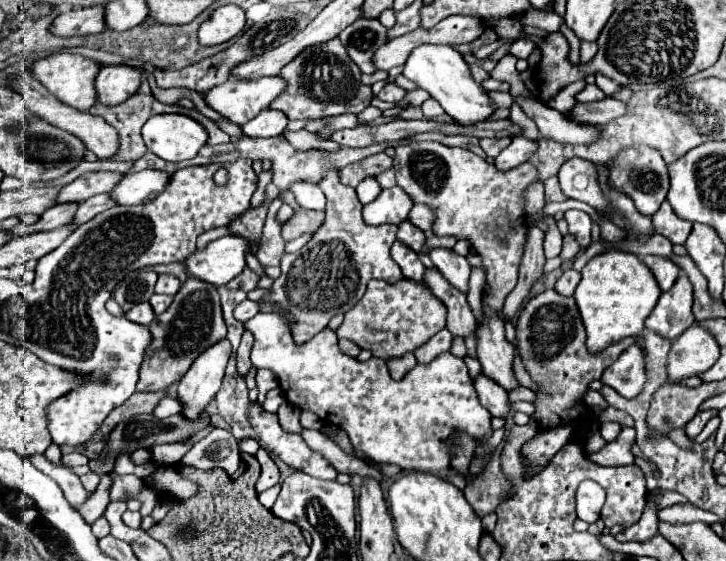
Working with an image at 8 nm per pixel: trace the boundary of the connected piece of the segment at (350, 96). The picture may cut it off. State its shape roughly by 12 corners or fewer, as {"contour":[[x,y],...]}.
{"contour":[[338,39],[280,75],[288,119],[360,113],[374,97]]}

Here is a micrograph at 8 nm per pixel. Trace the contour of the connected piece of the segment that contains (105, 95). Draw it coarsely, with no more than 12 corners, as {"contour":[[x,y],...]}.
{"contour":[[128,65],[100,67],[96,101],[116,107],[142,83]]}

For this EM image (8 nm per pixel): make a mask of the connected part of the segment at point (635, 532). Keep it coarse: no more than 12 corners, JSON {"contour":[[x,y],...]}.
{"contour":[[648,501],[642,519],[618,541],[646,541],[658,533],[658,505]]}

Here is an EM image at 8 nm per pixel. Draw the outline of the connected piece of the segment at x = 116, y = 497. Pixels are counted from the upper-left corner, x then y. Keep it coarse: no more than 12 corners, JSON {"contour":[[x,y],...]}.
{"contour":[[114,475],[112,501],[136,500],[150,515],[158,495],[136,475]]}

